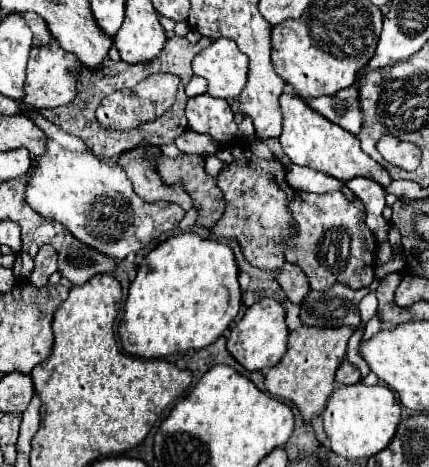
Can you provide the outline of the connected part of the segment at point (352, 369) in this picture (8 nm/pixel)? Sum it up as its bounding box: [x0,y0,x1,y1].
[335,359,359,385]

